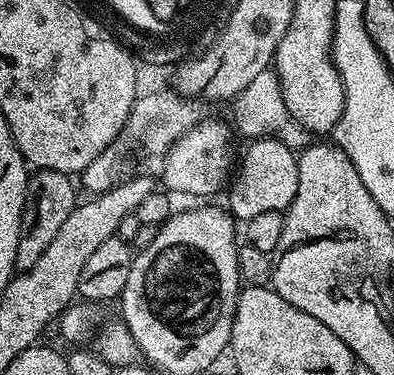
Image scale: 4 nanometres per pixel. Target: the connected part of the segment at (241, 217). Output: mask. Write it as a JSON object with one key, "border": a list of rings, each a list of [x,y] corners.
{"border":[[[274,137],[252,140],[247,147],[227,189],[227,192],[229,191],[227,209],[231,212],[232,218],[241,223],[246,223],[258,214],[285,211],[296,196],[299,184],[297,181],[299,162],[292,148]]]}

